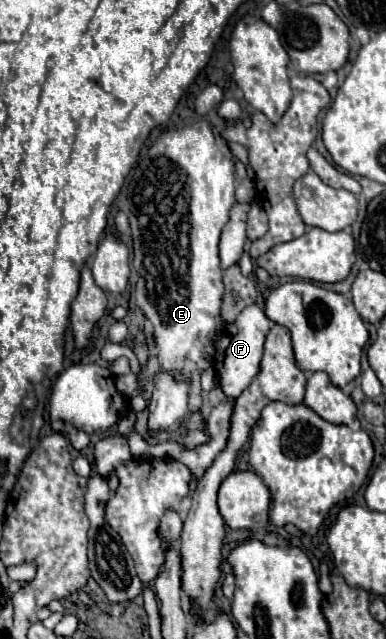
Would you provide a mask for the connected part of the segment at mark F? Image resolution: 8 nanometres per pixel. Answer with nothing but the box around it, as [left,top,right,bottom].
[216,304,270,398]

